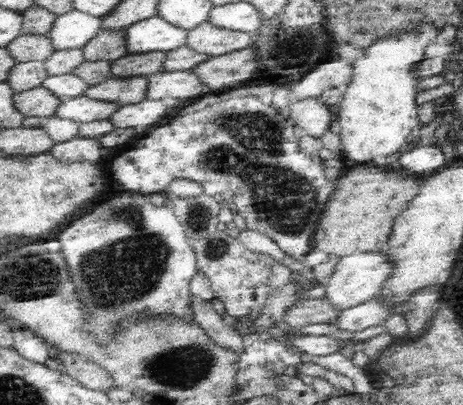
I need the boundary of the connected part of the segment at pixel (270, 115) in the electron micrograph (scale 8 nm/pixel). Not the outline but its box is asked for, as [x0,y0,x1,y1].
[112,96,334,261]

